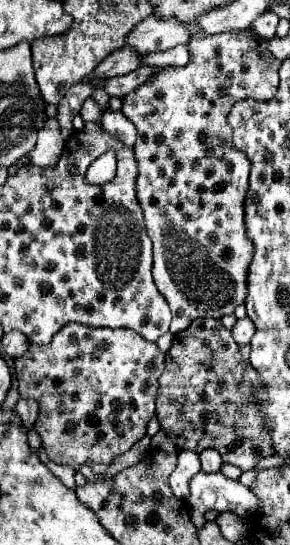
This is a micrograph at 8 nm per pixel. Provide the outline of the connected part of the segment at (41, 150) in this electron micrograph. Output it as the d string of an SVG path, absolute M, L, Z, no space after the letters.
M48 119L44 131L38 135L38 143L29 153L31 164L38 167L56 165L64 151L64 141L60 139L60 129L56 127L56 119Z

